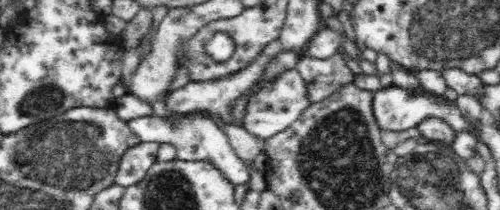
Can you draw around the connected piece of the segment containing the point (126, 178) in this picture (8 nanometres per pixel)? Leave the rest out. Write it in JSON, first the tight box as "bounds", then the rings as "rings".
{"bounds":[115,141,158,188],"rings":[[[140,141],[136,146],[129,147],[120,160],[115,183],[128,188],[143,182],[148,168],[158,158],[158,145],[157,142]]]}

